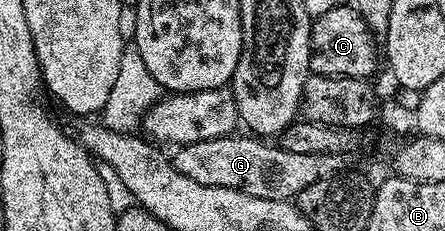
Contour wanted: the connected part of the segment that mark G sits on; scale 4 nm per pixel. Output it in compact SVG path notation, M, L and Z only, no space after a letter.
M256 136L236 137L206 139L181 145L175 151L177 154L171 155L172 163L178 172L182 172L182 176L190 176L190 180L198 180L198 184L234 188L250 192L250 196L262 196L266 200L295 199L302 188L310 188L310 184L329 177L337 169L338 158L334 154L290 152L279 144Z

